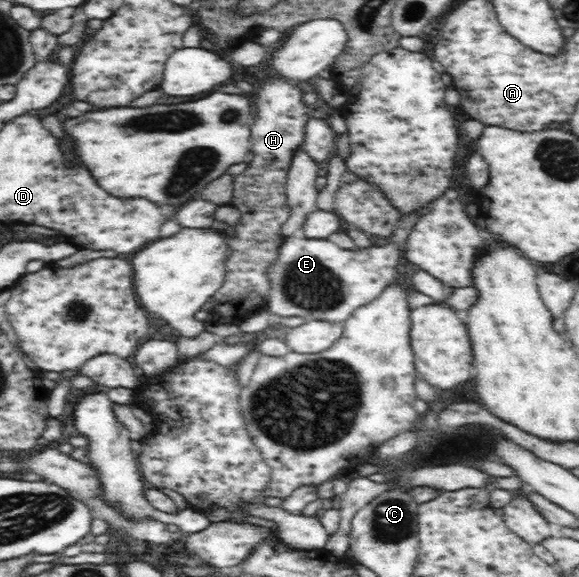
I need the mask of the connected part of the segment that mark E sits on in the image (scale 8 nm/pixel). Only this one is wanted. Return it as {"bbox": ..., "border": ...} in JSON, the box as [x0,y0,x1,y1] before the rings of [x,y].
{"bbox":[266,235,402,322],"border":[[[292,235],[286,237],[278,252],[278,260],[266,270],[269,274],[270,290],[267,307],[274,316],[301,316],[307,320],[326,320],[344,322],[358,308],[374,301],[386,286],[402,278],[396,272],[398,250],[392,246],[372,246],[358,250],[344,250],[328,239],[311,239]]]}

